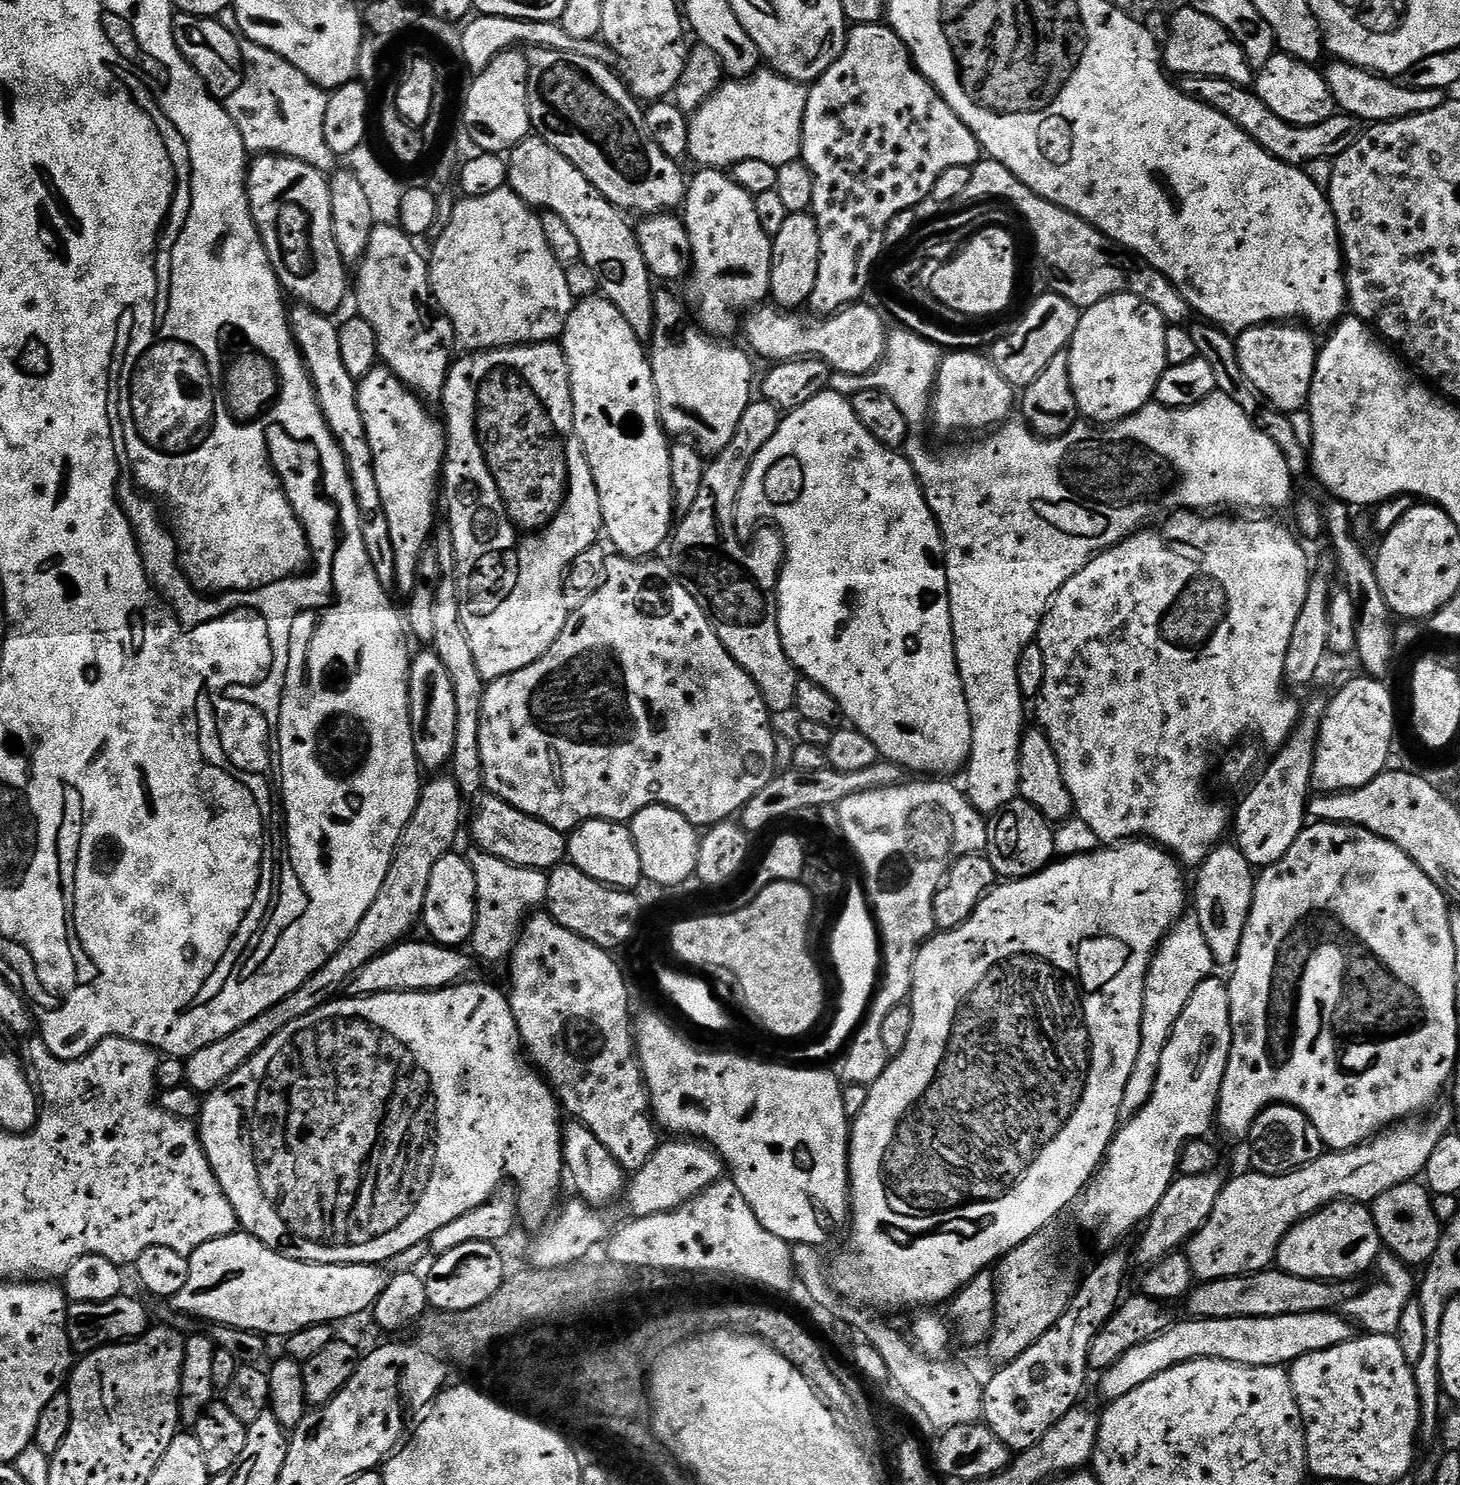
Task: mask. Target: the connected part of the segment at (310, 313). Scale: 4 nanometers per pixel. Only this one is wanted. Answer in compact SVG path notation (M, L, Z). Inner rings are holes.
M293 307L290 312L292 337L300 347L304 365L312 379L312 385L318 398L318 406L326 418L326 426L334 434L338 446L344 455L344 465L348 467L348 477L358 502L358 514L362 526L362 542L366 545L366 558L378 574L378 582L390 594L397 591L396 571L394 570L394 541L390 539L390 522L386 522L386 510L382 506L382 494L378 491L378 478L374 478L374 454L366 438L366 426L362 426L362 414L358 410L356 397L357 381L346 374L346 365L342 363L342 354L338 347L340 329L331 315L316 312L313 308Z

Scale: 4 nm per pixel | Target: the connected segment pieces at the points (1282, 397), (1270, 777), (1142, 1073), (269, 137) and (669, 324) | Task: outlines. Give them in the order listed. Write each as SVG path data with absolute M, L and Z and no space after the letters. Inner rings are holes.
M1273 322L1259 324L1256 328L1248 328L1235 337L1238 362L1242 365L1242 371L1246 373L1246 378L1250 378L1250 382L1254 382L1254 390L1263 394L1265 401L1279 412L1291 414L1301 411L1307 405L1310 386L1314 382L1314 370L1318 355L1318 340L1316 344L1316 340L1311 334L1313 335L1307 327L1296 322Z
M1316 696L1302 708L1302 715L1296 729L1287 742L1275 753L1260 781L1244 796L1244 801L1234 808L1234 843L1253 869L1263 870L1278 863L1294 846L1298 834L1306 827L1306 813L1310 791L1313 787L1312 771L1316 757L1316 743L1320 737L1320 724L1324 720L1325 697Z
M1194 914L1181 916L1152 954L1152 965L1148 968L1144 987L1144 1013L1138 1059L1134 1061L1134 1070L1130 1070L1130 1082L1126 1082L1126 1090L1122 1094L1121 1117L1135 1116L1142 1110L1142 1106L1146 1106L1150 1094L1154 1094L1154 1082L1158 1078L1162 1050L1166 1050L1166 1042L1170 1042L1174 1022L1178 1022L1182 1010L1186 1010L1190 994L1194 994L1200 983L1213 975L1212 968L1214 969L1214 961L1210 946L1206 946L1206 934L1202 934L1198 918Z
M257 44L244 48L244 63L244 81L228 96L226 107L249 153L289 156L314 166L319 172L336 172L337 157L326 146L324 137L329 93L286 62L286 58Z
M657 291L654 297L656 305L654 306L654 326L650 341L650 359L660 425L669 437L687 438L700 449L701 453L721 452L726 442L734 438L734 430L738 430L738 422L742 419L742 413L754 399L753 357L743 347L742 349L731 348L728 345L731 343L717 342L705 335L690 319L689 313L685 311L682 304L682 309L680 309L679 302L670 293Z

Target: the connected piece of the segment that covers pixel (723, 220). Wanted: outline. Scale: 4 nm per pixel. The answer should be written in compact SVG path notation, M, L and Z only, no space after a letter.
M701 167L699 171L693 180L691 177L687 181L682 205L684 228L688 231L692 247L692 266L686 280L689 304L687 307L695 323L709 337L732 338L728 336L738 332L742 324L740 312L747 313L769 299L772 291L772 237L766 234L762 222L758 222L758 210L754 210L754 196L742 185L738 185L727 171L706 167Z

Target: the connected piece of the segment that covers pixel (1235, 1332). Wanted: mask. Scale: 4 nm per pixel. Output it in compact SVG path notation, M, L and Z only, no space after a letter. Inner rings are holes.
M1339 1311L1282 1314L1278 1318L1184 1318L1181 1324L1173 1323L1162 1335L1142 1342L1142 1346L1134 1346L1134 1350L1126 1350L1126 1354L1122 1354L1114 1366L1099 1373L1100 1392L1105 1396L1105 1401L1117 1400L1142 1386L1142 1382L1150 1382L1150 1378L1162 1374L1162 1370L1170 1370L1191 1360L1225 1360L1255 1368L1290 1366L1306 1354L1353 1343L1352 1328L1353 1321Z

